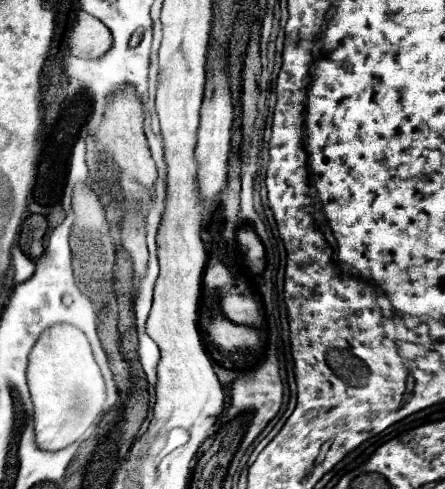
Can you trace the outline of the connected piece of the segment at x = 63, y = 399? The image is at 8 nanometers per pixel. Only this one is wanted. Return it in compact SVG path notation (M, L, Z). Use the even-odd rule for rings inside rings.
M56 324L38 338L28 356L26 378L34 402L36 444L42 450L70 446L104 414L104 382L92 358L88 338L76 326Z

